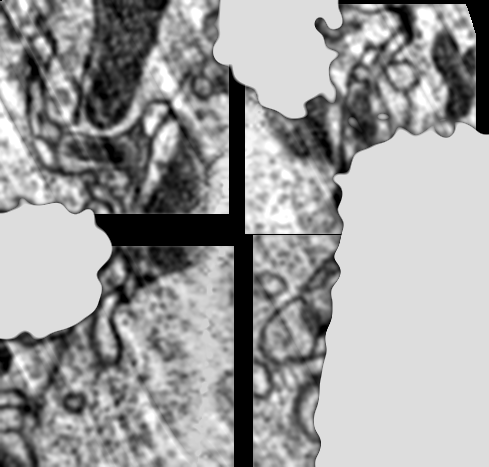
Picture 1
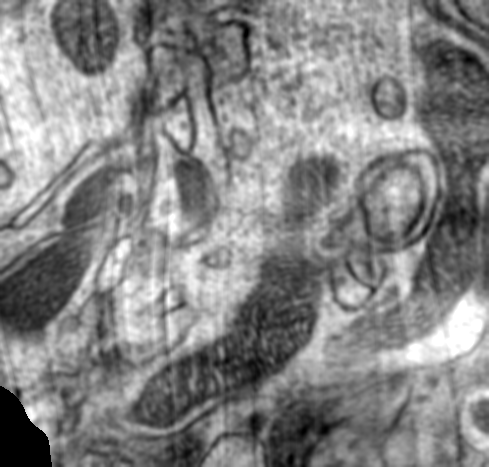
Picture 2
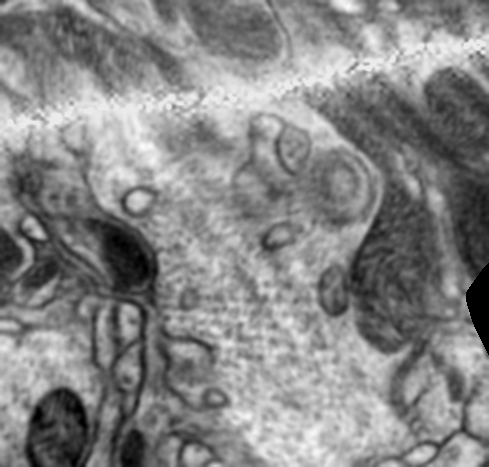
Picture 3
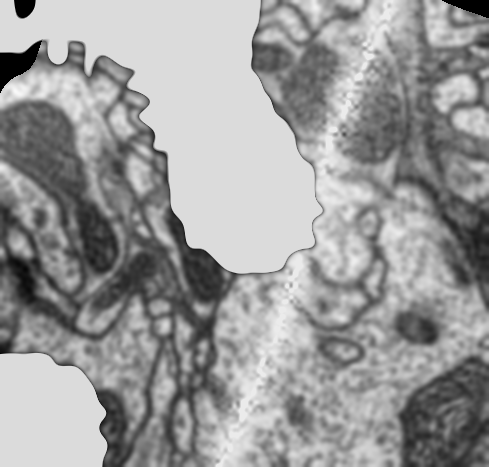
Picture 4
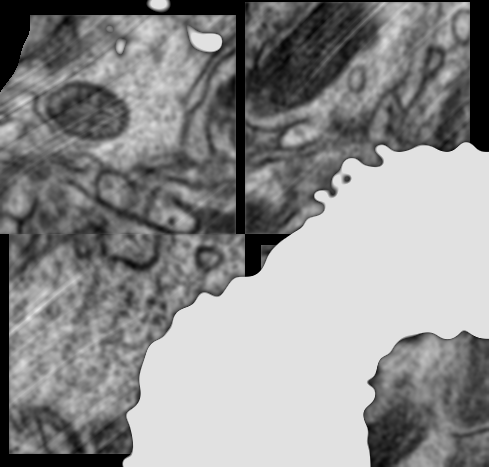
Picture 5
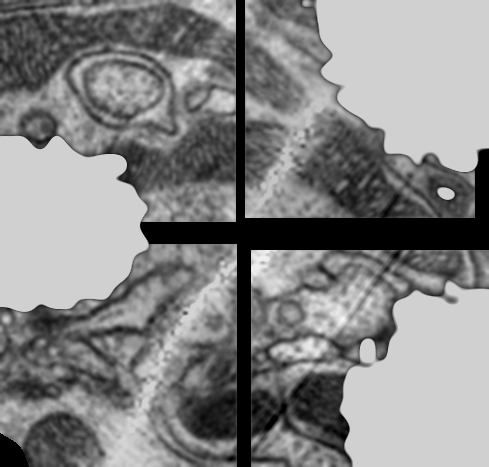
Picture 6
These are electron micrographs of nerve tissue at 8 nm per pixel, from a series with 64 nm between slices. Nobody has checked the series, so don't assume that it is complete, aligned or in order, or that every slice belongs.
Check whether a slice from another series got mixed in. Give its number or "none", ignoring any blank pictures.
none

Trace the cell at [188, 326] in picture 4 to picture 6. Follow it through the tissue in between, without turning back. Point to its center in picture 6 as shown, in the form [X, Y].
[118, 348]

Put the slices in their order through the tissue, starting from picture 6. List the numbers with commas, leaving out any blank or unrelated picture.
6, 2, 5, 3, 1, 4

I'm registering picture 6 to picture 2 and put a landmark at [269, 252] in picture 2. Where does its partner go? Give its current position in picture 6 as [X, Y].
[200, 175]

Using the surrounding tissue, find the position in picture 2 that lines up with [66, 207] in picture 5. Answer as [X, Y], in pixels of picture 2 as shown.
[187, 13]

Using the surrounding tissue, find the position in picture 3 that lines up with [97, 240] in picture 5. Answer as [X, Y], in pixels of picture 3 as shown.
[206, 387]

